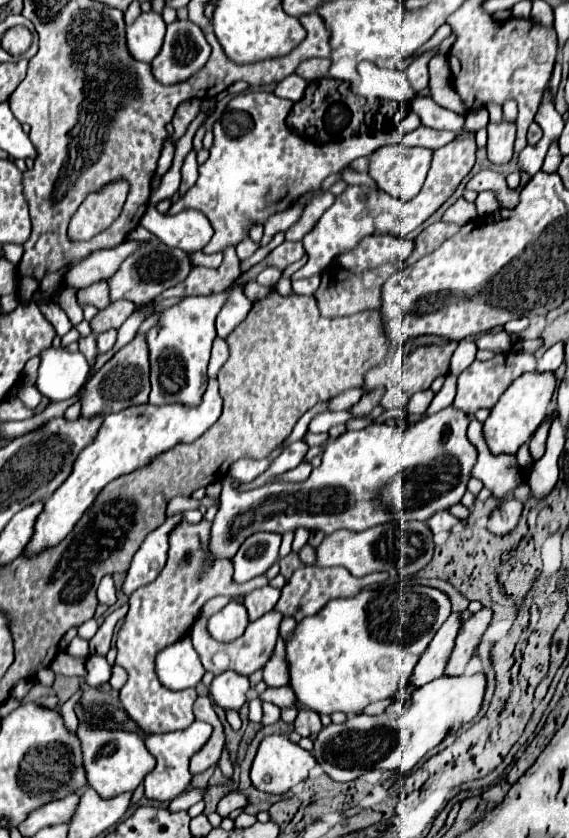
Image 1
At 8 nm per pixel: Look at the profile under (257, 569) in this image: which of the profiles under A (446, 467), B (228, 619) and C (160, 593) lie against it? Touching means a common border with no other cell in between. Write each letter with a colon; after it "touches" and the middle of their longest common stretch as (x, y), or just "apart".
A: touches (254, 534)
B: apart
C: touches (233, 571)

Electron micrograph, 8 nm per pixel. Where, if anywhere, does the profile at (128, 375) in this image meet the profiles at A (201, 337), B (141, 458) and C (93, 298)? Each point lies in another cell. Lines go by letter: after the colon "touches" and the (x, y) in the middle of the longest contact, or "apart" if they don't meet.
A: touches (149, 367)
B: touches (126, 408)
C: apart

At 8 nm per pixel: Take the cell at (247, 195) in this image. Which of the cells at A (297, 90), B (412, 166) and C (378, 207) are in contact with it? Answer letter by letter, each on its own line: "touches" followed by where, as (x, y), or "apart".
A: touches (283, 97)
B: touches (403, 147)
C: touches (446, 144)

